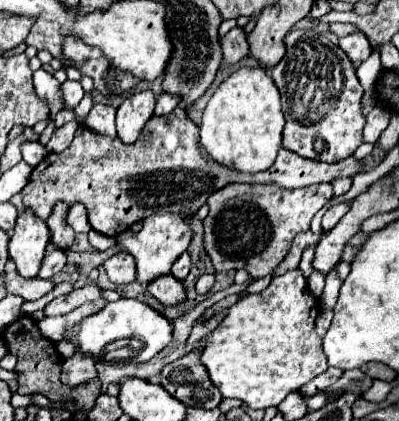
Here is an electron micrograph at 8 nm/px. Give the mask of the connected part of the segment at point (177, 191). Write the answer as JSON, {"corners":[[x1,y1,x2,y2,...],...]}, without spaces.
{"corners":[[176,108,168,116,152,116,146,122,138,142,130,144,130,146,122,144,118,138,102,136,98,132,92,132,92,130,86,130,84,126,80,126,76,130,76,136,74,136,72,144,64,152,48,154,32,170,30,182,22,190,24,204,30,206,42,220,48,220,48,216,52,214,56,202,66,202,68,206,72,206,76,202,82,202,86,206,90,226,96,232,114,238,114,236,126,232,134,222,140,222,148,216,152,216,152,214,176,212,176,214,182,214,182,216,190,218,198,212,198,208,208,200,210,194,214,194,216,190,220,190,222,186,232,184,232,182,278,184,282,188,302,188,302,186,310,186,310,184,332,182,336,178,346,178,346,176,352,178,358,172,362,172,362,166,364,166,354,156,348,156,348,158,344,158,340,162,334,162,334,164,324,164,324,162,318,162,318,160,302,160,300,156,294,156,294,152,290,152,286,148,280,148,278,158,276,158,272,168,268,168,266,172,246,176,242,172,230,172,230,168,222,168,220,164,214,164,214,160,210,160,210,156,200,152,198,132,200,132,200,128,188,118,186,110,182,110,182,108]]}

